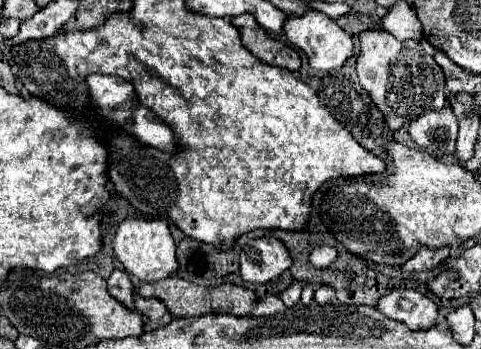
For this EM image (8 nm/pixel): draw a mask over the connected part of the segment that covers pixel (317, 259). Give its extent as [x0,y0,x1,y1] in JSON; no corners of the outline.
[310,246,338,268]

